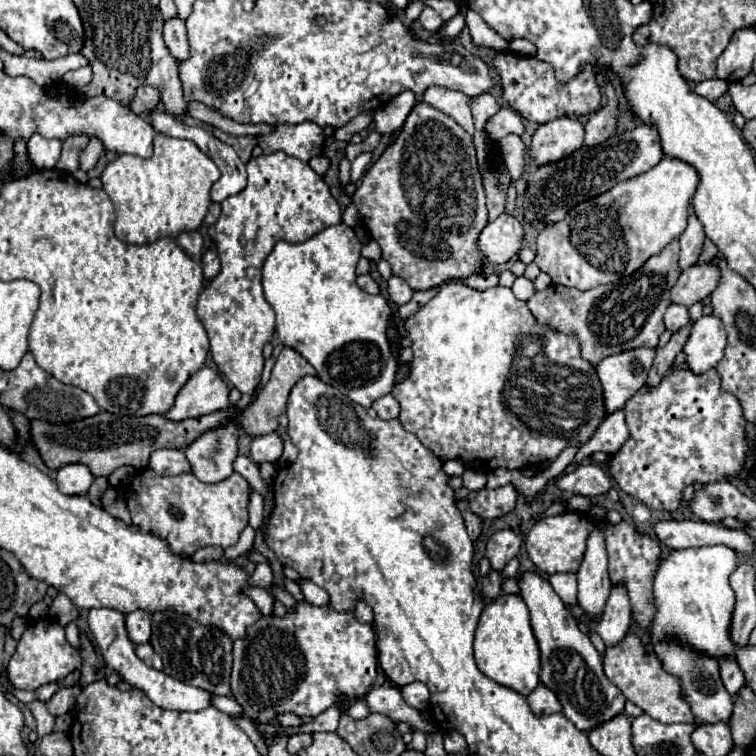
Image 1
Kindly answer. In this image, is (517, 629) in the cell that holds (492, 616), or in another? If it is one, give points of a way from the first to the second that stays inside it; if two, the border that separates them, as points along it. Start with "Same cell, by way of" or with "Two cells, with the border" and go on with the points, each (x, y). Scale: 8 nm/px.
Same cell, by way of (505, 623)

